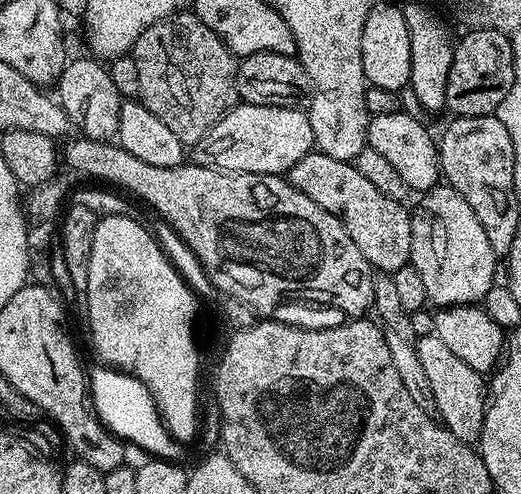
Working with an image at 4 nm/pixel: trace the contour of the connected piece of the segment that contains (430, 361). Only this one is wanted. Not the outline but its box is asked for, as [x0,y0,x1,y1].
[415,334,486,445]

